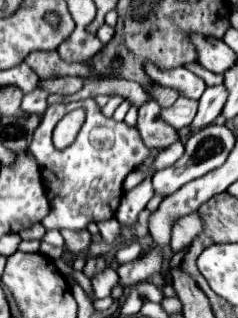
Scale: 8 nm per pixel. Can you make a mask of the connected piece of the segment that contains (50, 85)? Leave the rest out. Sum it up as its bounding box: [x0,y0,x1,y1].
[38,77,84,95]

